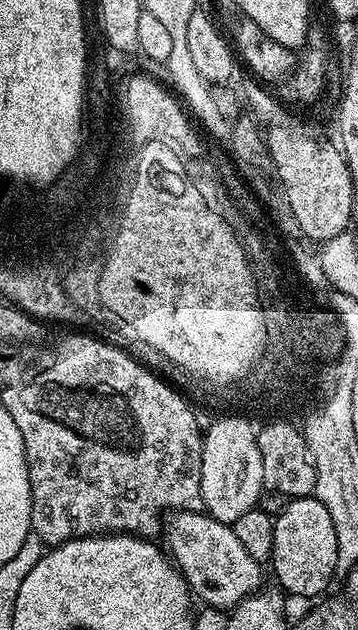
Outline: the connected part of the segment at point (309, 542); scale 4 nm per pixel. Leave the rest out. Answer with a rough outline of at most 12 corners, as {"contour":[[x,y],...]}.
{"contour":[[317,496],[276,514],[271,556],[286,594],[333,581],[337,540]]}

